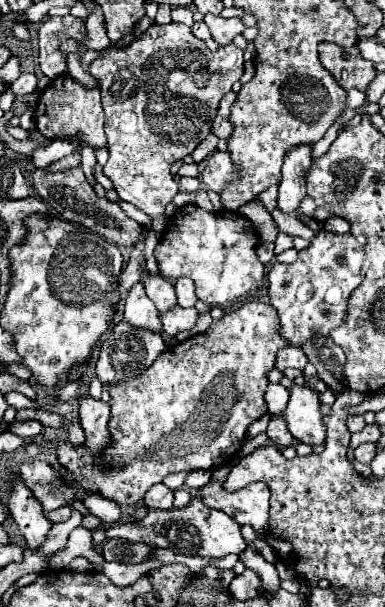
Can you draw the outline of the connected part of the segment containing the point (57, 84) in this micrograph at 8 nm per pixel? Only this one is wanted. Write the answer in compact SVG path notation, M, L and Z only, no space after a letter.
M68 73L56 77L40 95L40 101L38 101L36 111L34 111L34 123L36 123L36 129L48 139L78 137L78 141L80 141L80 147L72 155L66 155L64 159L48 165L46 171L62 171L62 169L78 167L84 145L90 145L92 149L106 147L106 135L104 135L104 129L102 129L104 127L104 111L102 111L102 103L100 103L100 83L98 83L98 79L96 79L96 87L86 89L82 83L78 83Z

